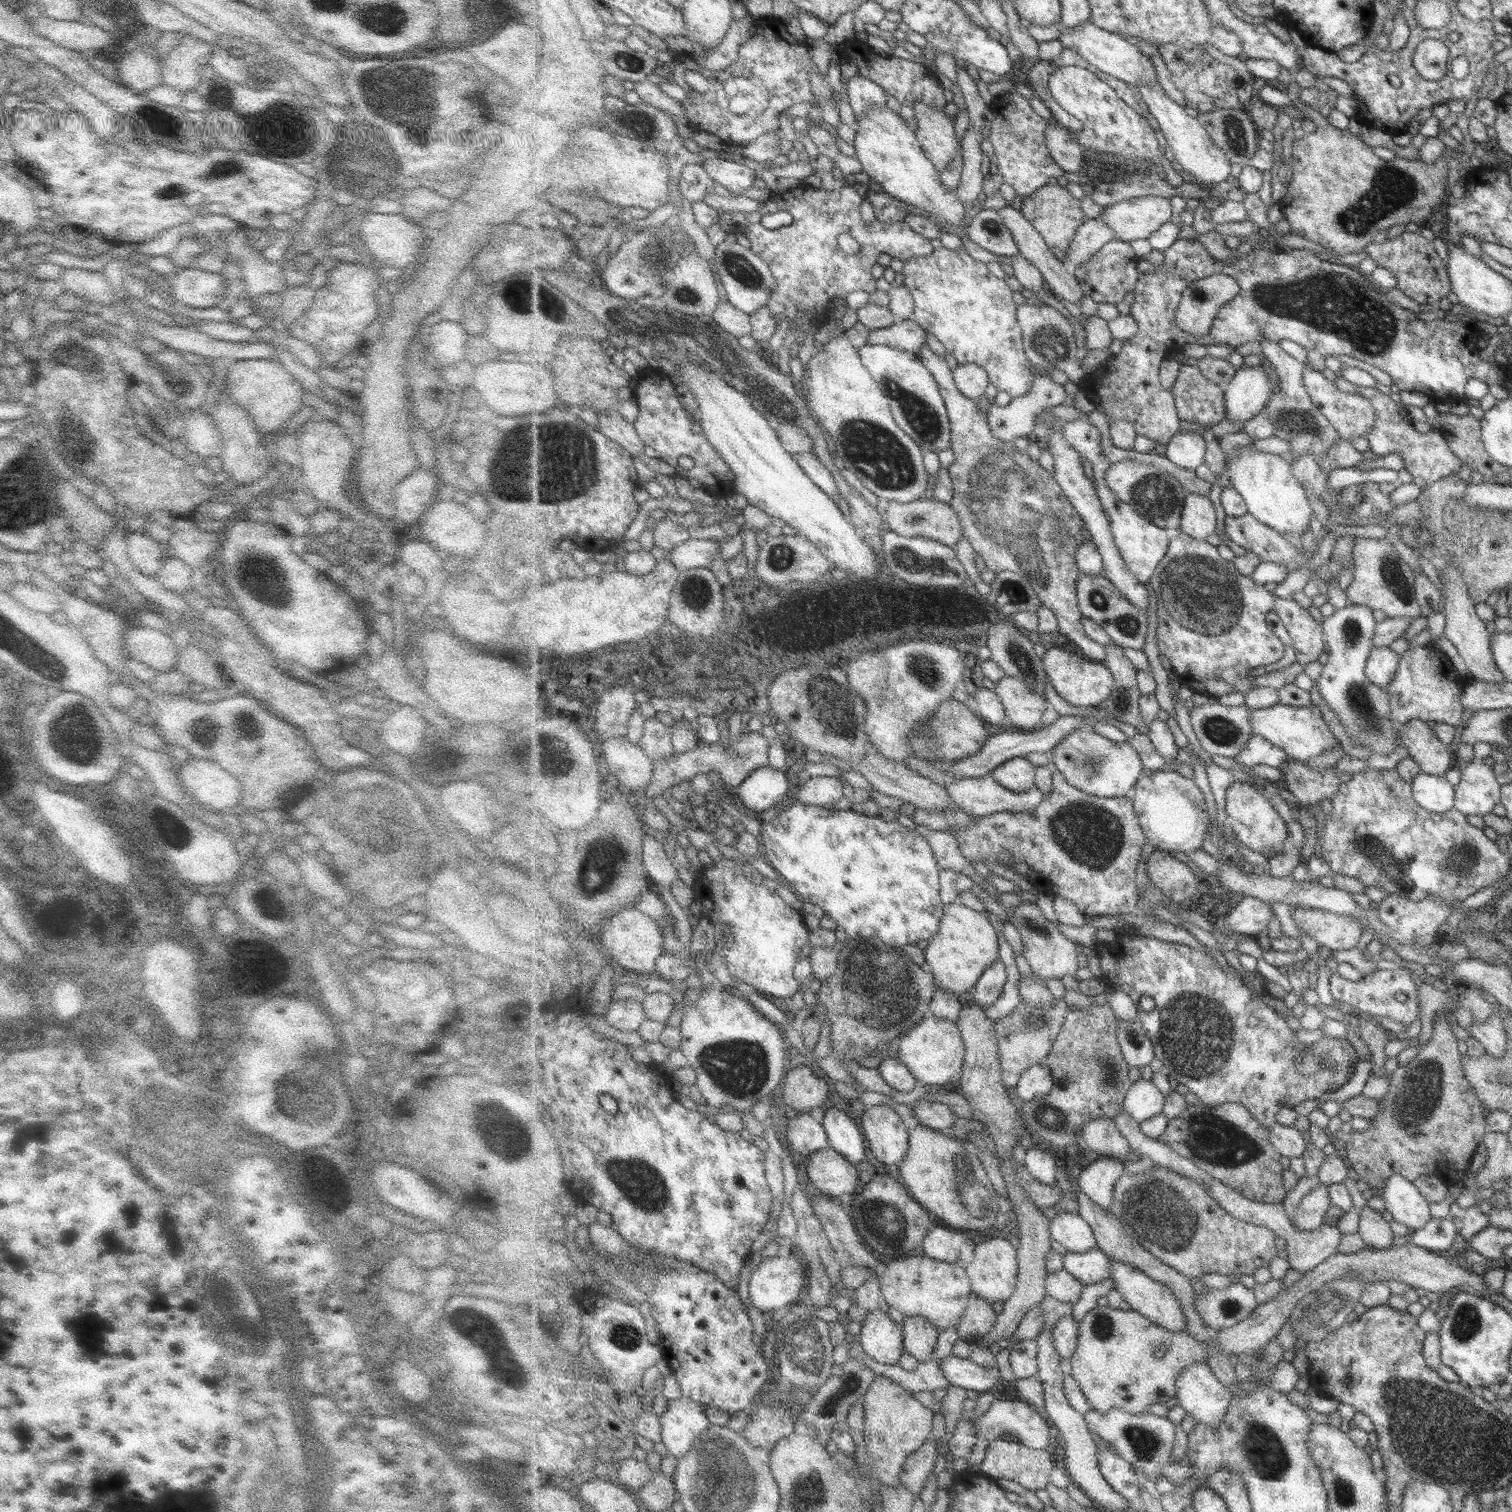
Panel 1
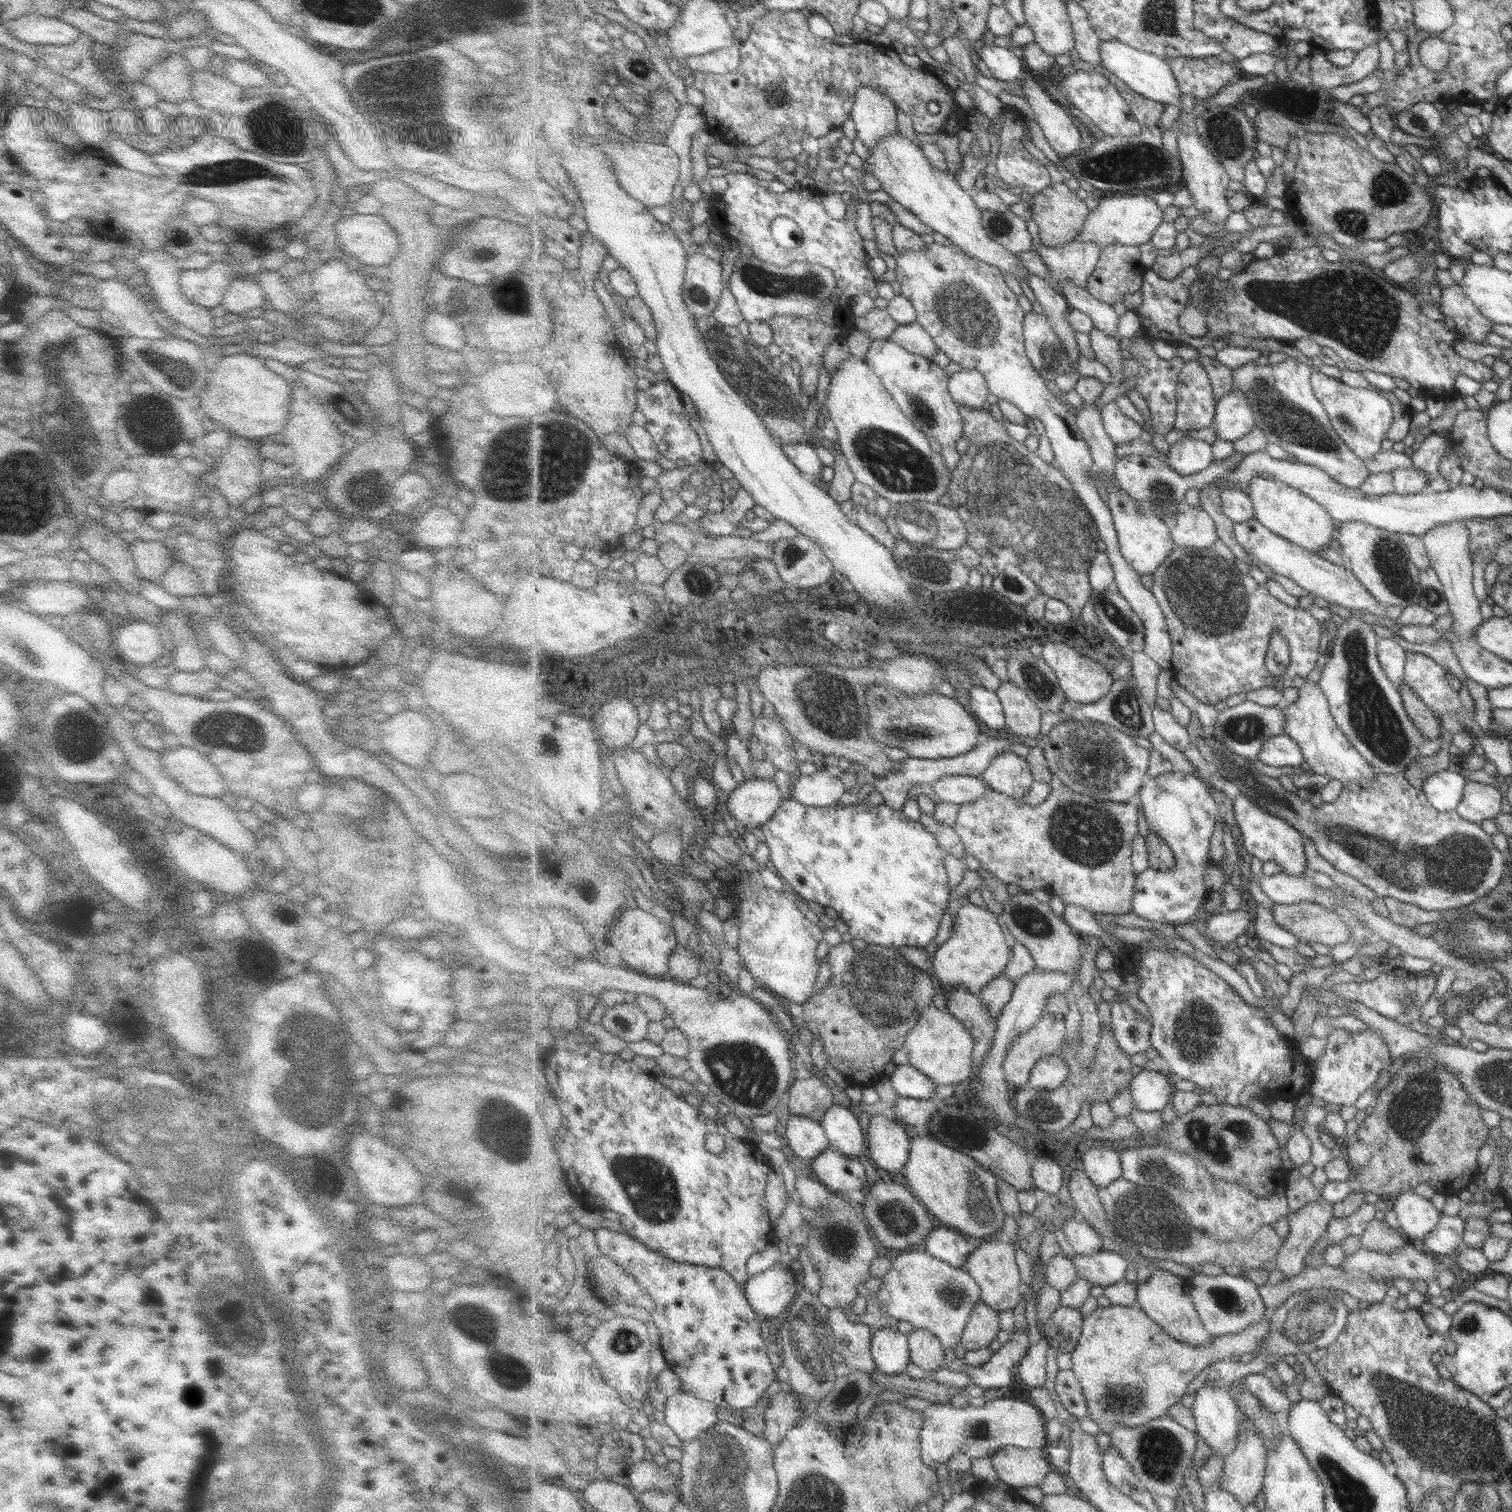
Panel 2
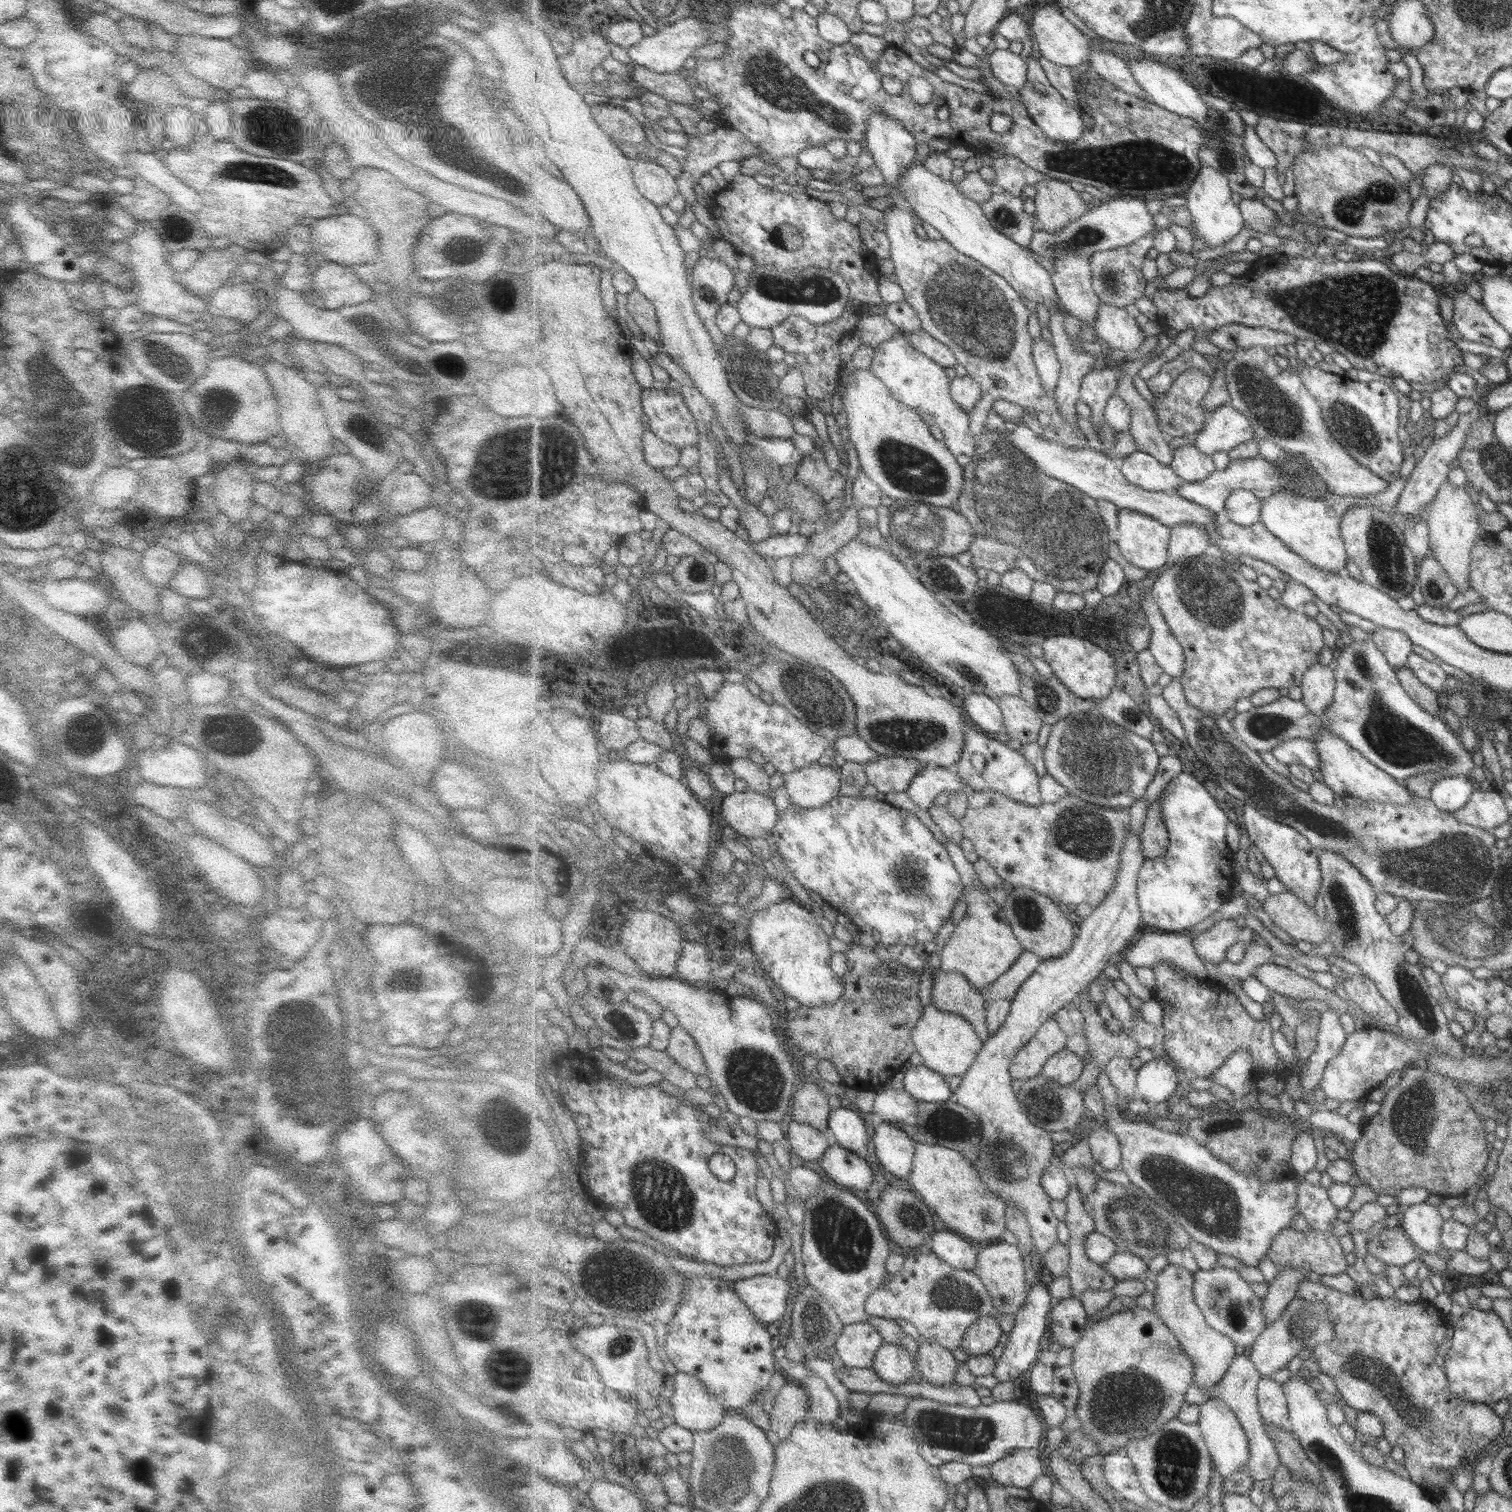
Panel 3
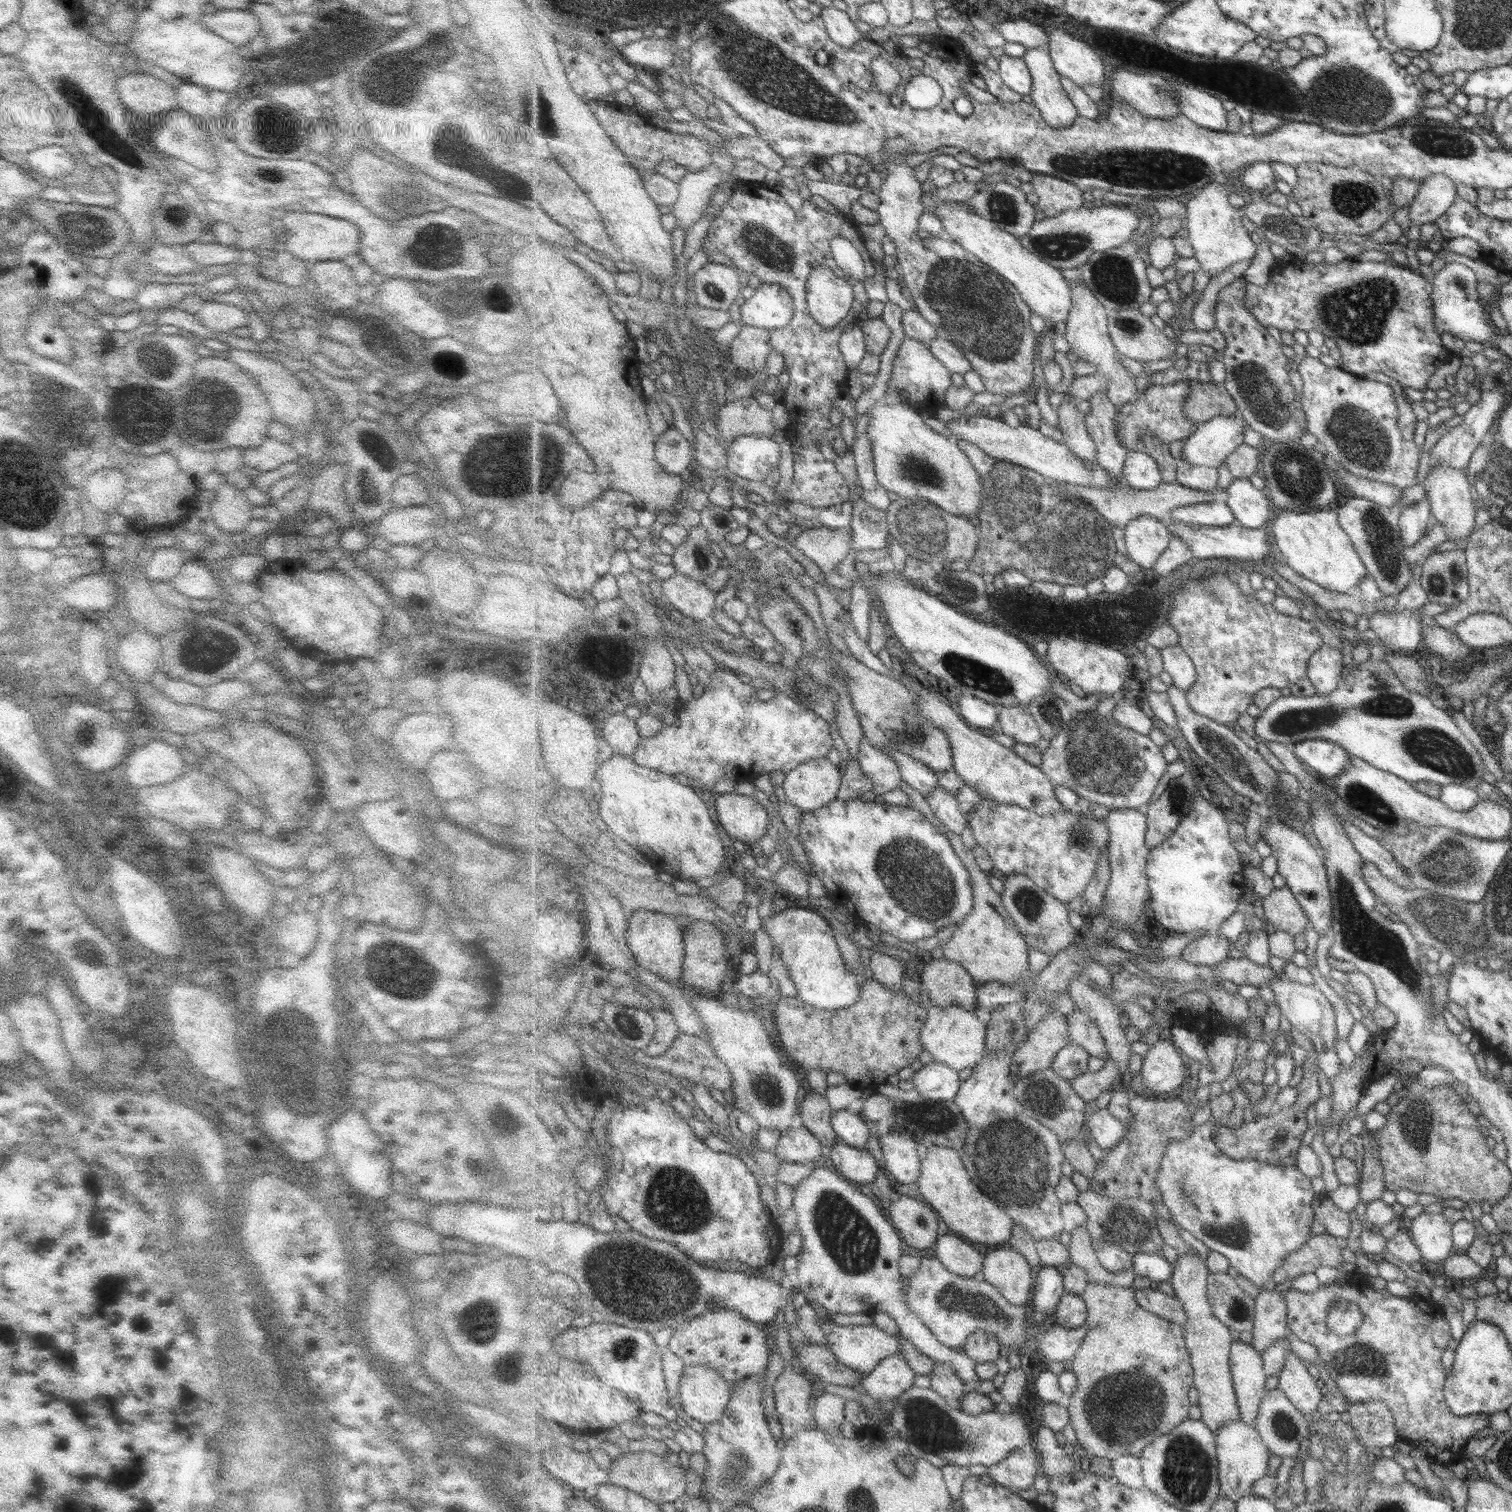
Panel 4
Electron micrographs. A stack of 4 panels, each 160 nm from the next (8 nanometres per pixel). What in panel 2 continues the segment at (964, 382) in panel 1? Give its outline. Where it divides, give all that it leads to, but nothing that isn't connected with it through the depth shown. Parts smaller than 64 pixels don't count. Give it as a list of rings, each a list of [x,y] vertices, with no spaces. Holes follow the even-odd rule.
[[[961,369],[952,374],[948,388],[954,402],[969,409],[983,409],[991,394],[985,376],[974,369]]]

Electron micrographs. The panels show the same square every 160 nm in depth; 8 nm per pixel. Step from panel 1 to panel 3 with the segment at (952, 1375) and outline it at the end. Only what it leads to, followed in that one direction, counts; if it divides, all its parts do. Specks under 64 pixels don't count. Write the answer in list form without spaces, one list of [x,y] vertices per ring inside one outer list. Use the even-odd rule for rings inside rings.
[[[1037,1279],[1035,1285],[1030,1288],[1030,1295],[1026,1305],[1016,1314],[1014,1328],[1010,1332],[1008,1344],[1004,1347],[1001,1358],[996,1361],[992,1375],[1000,1382],[1009,1382],[1021,1376],[1023,1372],[1037,1364],[1039,1351],[1046,1345],[1050,1329],[1050,1313],[1054,1306],[1054,1298],[1049,1292],[1049,1284]]]

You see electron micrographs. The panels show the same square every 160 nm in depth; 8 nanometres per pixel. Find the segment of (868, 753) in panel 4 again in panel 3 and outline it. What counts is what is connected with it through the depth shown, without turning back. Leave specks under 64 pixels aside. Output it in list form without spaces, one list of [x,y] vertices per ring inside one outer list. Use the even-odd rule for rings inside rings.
[[[885,755],[865,765],[868,782],[884,795],[890,792],[906,792],[912,778],[922,771],[923,766],[921,761],[913,758]]]

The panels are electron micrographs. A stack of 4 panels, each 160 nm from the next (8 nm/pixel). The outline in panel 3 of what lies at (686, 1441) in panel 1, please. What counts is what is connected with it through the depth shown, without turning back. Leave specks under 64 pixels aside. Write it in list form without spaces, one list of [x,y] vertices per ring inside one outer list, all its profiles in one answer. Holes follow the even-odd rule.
[[[677,1372],[671,1381],[673,1393],[669,1399],[675,1423],[684,1426],[694,1433],[715,1429],[726,1418],[727,1409],[718,1401],[697,1376],[686,1372]]]

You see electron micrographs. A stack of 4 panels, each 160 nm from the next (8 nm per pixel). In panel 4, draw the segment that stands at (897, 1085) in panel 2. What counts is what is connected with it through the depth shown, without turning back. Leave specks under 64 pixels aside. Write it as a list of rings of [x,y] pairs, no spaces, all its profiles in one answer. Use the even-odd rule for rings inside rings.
[[[934,1060],[916,1071],[913,1082],[925,1098],[938,1101],[954,1101],[962,1085],[959,1071]]]

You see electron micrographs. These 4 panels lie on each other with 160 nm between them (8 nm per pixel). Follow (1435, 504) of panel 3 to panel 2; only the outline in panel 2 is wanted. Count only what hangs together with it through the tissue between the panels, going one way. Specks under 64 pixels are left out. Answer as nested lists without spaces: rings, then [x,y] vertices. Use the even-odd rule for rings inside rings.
[[[1452,520],[1435,525],[1421,536],[1430,559],[1430,567],[1440,582],[1443,598],[1447,603],[1447,613],[1452,617],[1449,631],[1456,637],[1472,638],[1473,631],[1483,622],[1479,603],[1471,588],[1471,559],[1468,549],[1469,535],[1464,520]]]

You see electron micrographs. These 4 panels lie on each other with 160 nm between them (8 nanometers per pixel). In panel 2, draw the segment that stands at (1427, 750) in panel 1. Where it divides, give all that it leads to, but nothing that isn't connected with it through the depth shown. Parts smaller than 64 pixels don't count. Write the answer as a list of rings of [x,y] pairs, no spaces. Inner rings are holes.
[[[1405,683],[1400,684],[1404,707],[1415,726],[1428,738],[1433,740],[1439,738],[1441,734],[1439,718],[1437,718],[1422,698]]]

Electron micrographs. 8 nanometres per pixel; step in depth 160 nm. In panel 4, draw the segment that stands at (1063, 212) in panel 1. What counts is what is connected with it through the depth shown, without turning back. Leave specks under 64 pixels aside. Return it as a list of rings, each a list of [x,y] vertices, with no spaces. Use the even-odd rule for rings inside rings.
[[[1036,173],[1031,184],[1038,197],[1037,205],[1047,217],[1061,215],[1062,212],[1081,208],[1085,204],[1082,189],[1071,181]]]

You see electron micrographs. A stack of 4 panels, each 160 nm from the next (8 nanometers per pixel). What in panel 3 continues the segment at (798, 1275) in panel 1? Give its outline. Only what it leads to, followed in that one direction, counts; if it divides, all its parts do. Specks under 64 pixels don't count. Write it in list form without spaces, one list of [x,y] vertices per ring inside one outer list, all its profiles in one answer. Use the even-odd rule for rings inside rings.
[[[754,1275],[734,1281],[735,1293],[749,1305],[760,1321],[773,1324],[783,1318],[789,1308],[791,1286],[787,1279],[773,1275]]]

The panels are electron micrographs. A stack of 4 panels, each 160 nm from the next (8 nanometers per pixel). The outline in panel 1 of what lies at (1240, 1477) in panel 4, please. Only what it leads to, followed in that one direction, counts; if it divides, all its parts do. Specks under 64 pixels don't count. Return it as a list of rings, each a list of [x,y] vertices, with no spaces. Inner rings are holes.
[[[1209,1364],[1195,1365],[1177,1381],[1179,1406],[1190,1414],[1196,1422],[1207,1426],[1220,1426],[1230,1411],[1234,1394],[1221,1384]]]

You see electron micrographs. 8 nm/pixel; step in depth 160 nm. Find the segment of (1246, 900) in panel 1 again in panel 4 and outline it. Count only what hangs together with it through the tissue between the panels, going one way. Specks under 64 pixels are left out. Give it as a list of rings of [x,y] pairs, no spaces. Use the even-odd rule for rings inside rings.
[[[1221,933],[1193,939],[1182,952],[1182,958],[1201,967],[1215,967],[1230,959],[1232,942]]]

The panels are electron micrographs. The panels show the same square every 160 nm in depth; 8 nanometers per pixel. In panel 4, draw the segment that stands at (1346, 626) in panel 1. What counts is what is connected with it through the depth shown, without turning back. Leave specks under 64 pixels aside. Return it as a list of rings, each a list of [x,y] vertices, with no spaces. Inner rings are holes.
[[[1385,659],[1374,661],[1367,660],[1351,671],[1347,680],[1339,685],[1337,692],[1329,696],[1315,696],[1311,700],[1311,708],[1315,711],[1295,712],[1295,698],[1293,695],[1278,698],[1264,711],[1255,717],[1254,731],[1258,738],[1267,742],[1281,742],[1289,750],[1296,744],[1305,740],[1331,740],[1340,744],[1352,756],[1357,756],[1375,768],[1383,769],[1395,776],[1399,776],[1407,782],[1432,782],[1433,784],[1459,784],[1467,788],[1476,788],[1481,776],[1483,766],[1477,756],[1477,752],[1471,748],[1471,744],[1465,740],[1465,736],[1459,732],[1459,728],[1453,724],[1453,718],[1445,714],[1443,710],[1435,708],[1431,704],[1431,697],[1421,693],[1411,692],[1399,680],[1394,669]]]

